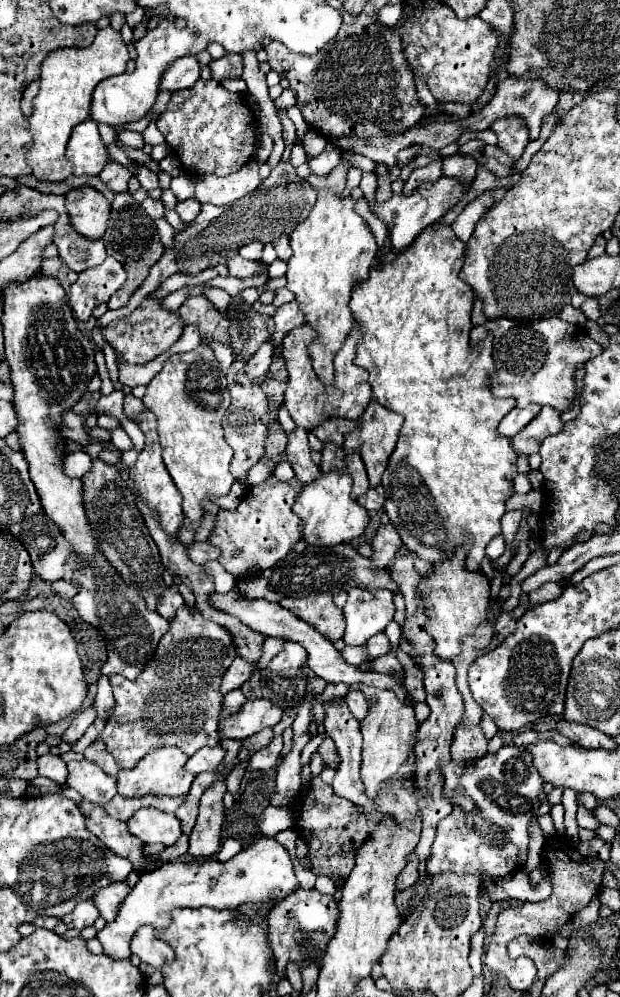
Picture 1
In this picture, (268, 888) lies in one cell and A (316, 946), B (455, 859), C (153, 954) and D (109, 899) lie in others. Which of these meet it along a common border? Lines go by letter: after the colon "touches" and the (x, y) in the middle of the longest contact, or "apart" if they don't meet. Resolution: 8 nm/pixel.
A: touches (289, 894)
B: apart
C: touches (136, 931)
D: touches (120, 905)

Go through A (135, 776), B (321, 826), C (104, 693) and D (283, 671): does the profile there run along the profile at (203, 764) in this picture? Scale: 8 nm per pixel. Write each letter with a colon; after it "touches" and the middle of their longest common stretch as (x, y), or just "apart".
A: touches (186, 768)
B: apart
C: apart
D: apart

